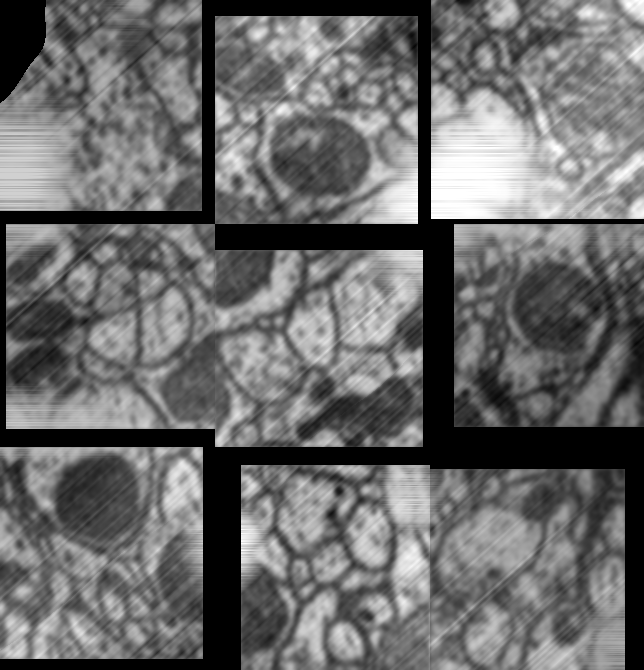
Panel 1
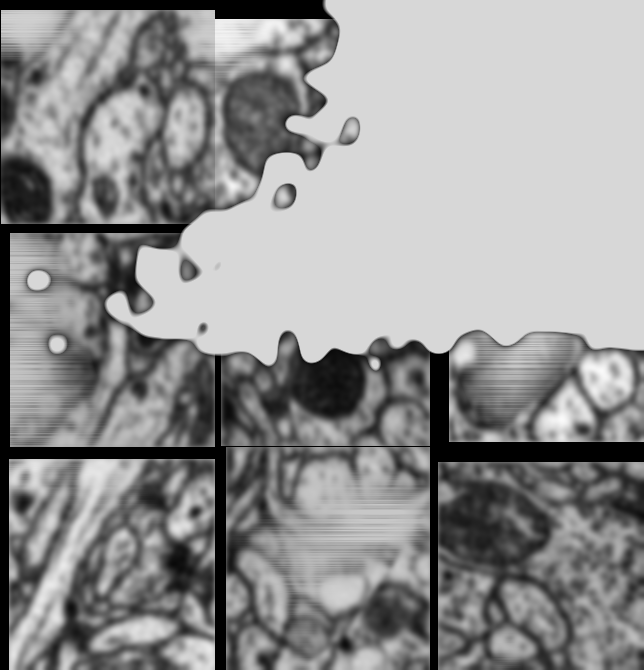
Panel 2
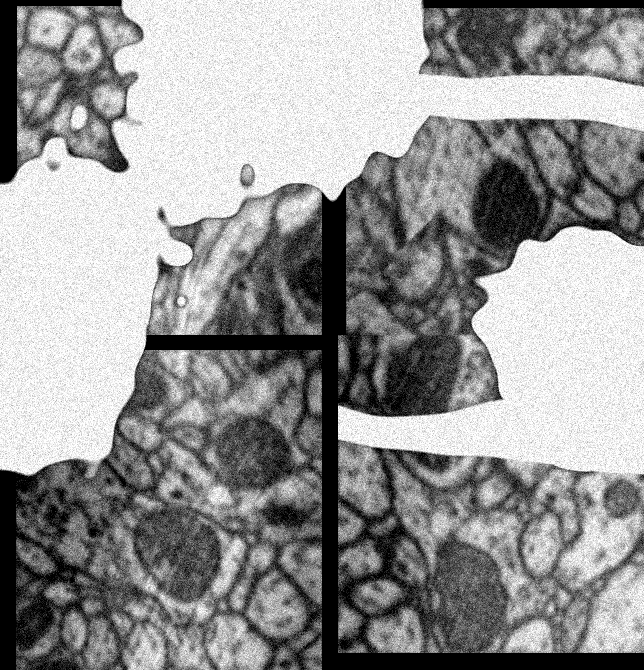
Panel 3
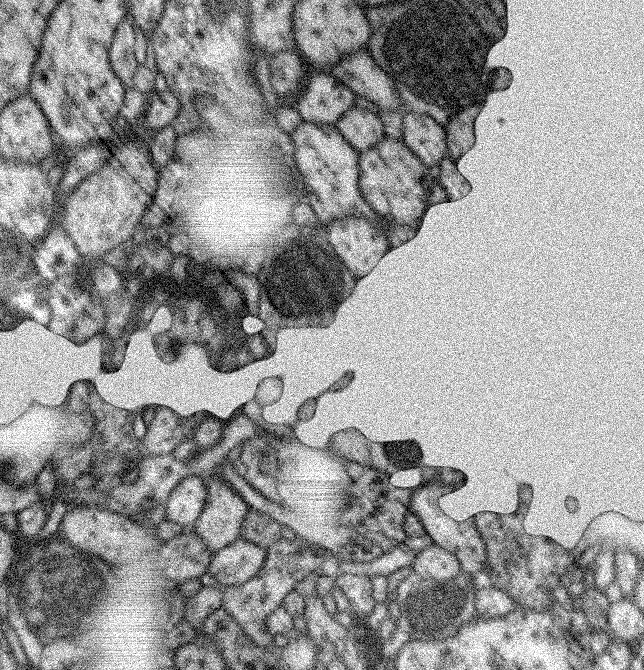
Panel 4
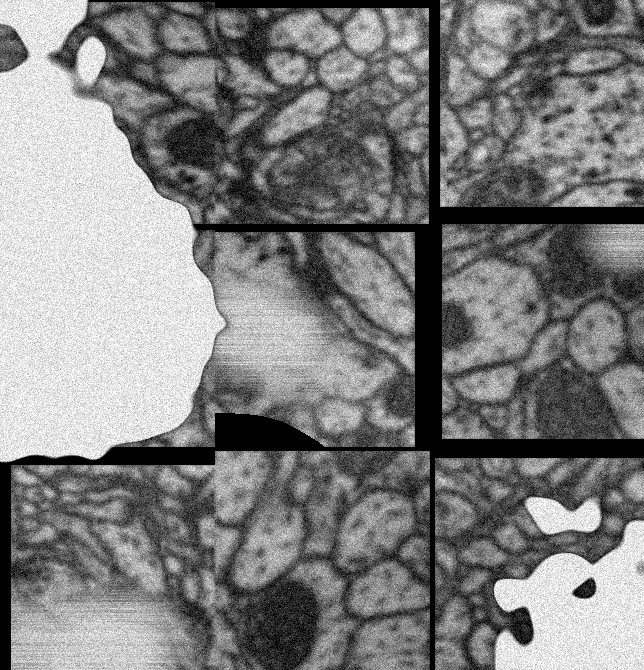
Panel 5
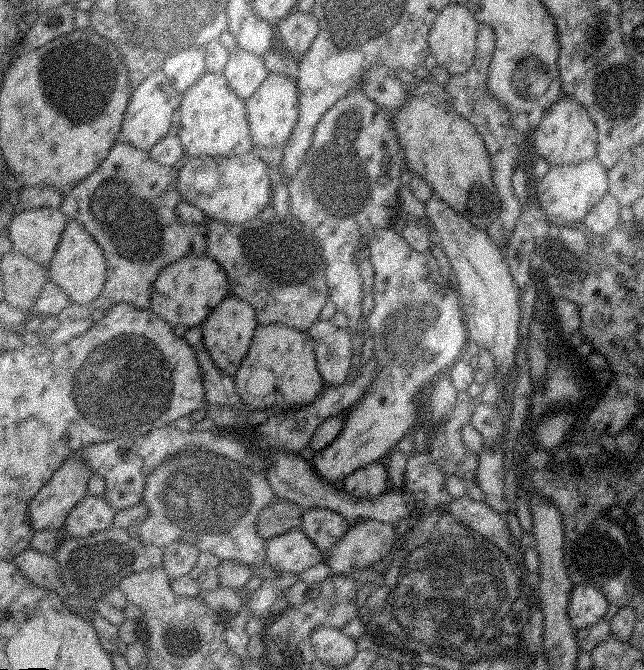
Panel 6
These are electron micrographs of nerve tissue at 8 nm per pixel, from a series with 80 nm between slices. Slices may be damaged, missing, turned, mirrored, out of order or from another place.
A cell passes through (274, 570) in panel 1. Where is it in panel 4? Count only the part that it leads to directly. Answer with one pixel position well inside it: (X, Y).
(427, 139)

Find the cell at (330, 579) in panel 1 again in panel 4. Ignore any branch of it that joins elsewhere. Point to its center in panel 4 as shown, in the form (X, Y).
(363, 127)

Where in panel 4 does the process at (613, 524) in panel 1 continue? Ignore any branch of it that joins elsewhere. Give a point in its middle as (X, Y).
(18, 196)

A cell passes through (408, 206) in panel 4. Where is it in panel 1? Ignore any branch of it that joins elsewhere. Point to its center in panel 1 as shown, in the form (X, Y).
(312, 509)

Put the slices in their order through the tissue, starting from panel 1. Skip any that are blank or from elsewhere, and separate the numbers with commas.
1, 6, 3, 2, 5, 4

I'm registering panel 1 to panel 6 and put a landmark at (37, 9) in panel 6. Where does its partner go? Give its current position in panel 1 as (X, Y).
(50, 564)

